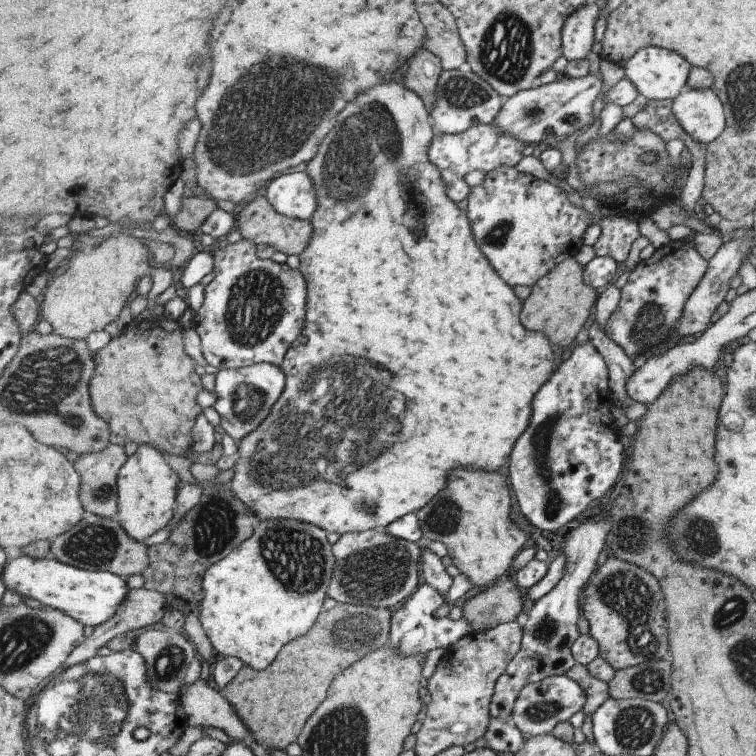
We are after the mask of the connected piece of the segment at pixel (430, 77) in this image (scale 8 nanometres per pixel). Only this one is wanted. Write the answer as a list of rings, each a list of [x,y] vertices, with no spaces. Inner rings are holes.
[[[426,48],[419,50],[415,58],[408,62],[405,86],[423,98],[430,113],[433,112],[439,98],[437,87],[443,71],[441,58]]]

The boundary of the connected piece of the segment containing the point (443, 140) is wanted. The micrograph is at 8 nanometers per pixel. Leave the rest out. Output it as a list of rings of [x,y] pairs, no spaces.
[[[476,124],[462,133],[435,135],[429,146],[429,158],[439,168],[447,186],[449,198],[452,198],[453,202],[461,202],[471,194],[472,188],[465,182],[465,176],[469,172],[487,170],[490,173],[500,166],[517,166],[523,160],[527,142],[521,142],[519,138],[505,132],[497,132],[497,130],[501,130],[497,124]]]

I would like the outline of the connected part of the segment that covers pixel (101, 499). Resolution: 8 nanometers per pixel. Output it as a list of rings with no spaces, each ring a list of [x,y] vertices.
[[[113,443],[101,452],[78,455],[75,466],[77,472],[81,474],[81,504],[85,507],[86,513],[96,514],[103,518],[116,518],[117,512],[119,512],[118,476],[121,467],[125,466],[128,459],[123,445]]]

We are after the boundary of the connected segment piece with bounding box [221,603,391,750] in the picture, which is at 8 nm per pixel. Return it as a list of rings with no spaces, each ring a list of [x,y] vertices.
[[[345,603],[325,610],[321,622],[317,622],[309,634],[289,642],[273,666],[265,672],[243,666],[236,674],[237,678],[221,689],[222,693],[233,708],[237,708],[237,714],[249,730],[253,730],[257,743],[266,744],[270,750],[285,750],[289,744],[297,742],[311,714],[325,702],[329,684],[333,684],[337,674],[365,654],[388,644],[391,638],[389,620],[389,610],[367,605]]]

